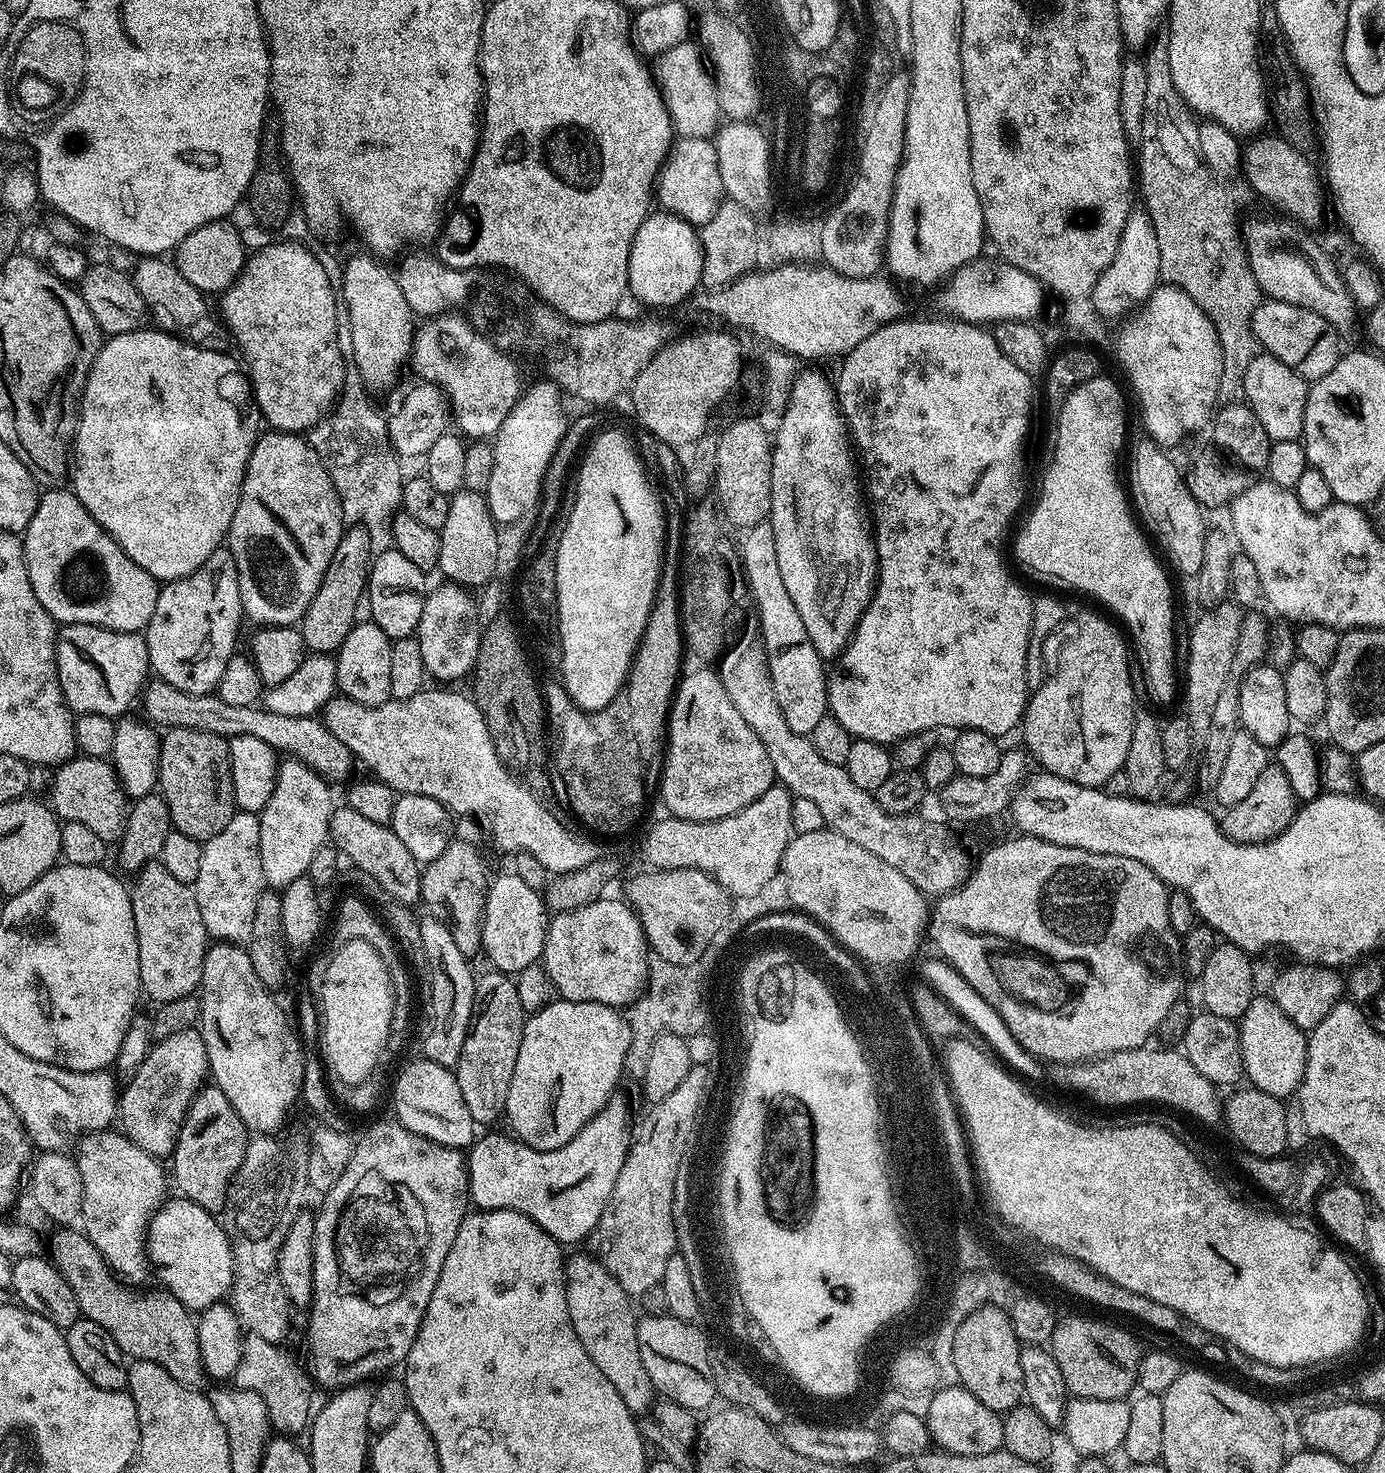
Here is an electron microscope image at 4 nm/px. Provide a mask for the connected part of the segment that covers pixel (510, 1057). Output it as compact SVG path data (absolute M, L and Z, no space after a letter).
M487 971L476 976L472 1025L468 1027L466 1042L462 1042L462 1054L454 1069L458 1090L462 1090L470 1118L478 1126L492 1124L504 1116L506 1094L510 1094L510 1078L514 1078L514 1062L518 1062L518 1046L522 1046L526 1019L515 979L507 972Z

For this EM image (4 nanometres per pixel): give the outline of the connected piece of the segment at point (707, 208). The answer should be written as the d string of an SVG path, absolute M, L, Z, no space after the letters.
M702 138L677 139L668 159L664 161L663 168L660 169L654 192L663 211L681 216L686 223L693 226L703 226L710 222L710 218L714 218L725 199L722 174L718 174L715 143L711 139Z

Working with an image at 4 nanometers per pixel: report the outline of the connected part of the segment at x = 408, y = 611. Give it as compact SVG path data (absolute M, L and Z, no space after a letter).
M389 550L379 553L373 559L372 568L368 571L366 608L372 611L371 623L380 627L382 634L386 634L389 640L401 640L416 635L418 618L422 618L426 595L424 580L426 573L418 570L418 566L410 563L401 552Z

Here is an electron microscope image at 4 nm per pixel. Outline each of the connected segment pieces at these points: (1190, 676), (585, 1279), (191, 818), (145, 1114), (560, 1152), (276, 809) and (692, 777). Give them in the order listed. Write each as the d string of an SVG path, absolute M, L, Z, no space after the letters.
M1225 602L1213 611L1209 611L1204 618L1190 628L1191 636L1188 670L1186 679L1182 684L1182 700L1184 696L1184 712L1188 724L1192 727L1193 733L1203 734L1206 726L1210 726L1210 714L1214 714L1214 706L1218 702L1218 694L1222 694L1225 684L1229 683L1231 672L1234 672L1234 661L1236 658L1236 639L1238 638L1238 630L1242 619L1242 612L1235 603Z
M576 1256L573 1260L571 1257L564 1269L566 1306L570 1310L570 1322L574 1326L574 1334L578 1334L578 1342L582 1342L582 1347L586 1350L586 1354L590 1354L594 1366L598 1366L598 1370L602 1370L602 1374L606 1374L608 1381L614 1382L614 1390L618 1390L618 1394L622 1394L622 1402L626 1402L628 1409L633 1414L651 1413L658 1393L656 1387L652 1385L651 1378L646 1374L646 1366L642 1366L642 1354L638 1354L638 1336L636 1334L638 1312L632 1309L633 1301L628 1293L622 1290L619 1281L604 1269L599 1259L589 1256Z
M173 727L165 731L160 741L158 792L170 810L175 831L201 842L214 838L238 811L228 740L198 729Z
M196 1028L178 1030L178 1034L170 1034L170 1038L155 1041L146 1059L138 1066L138 1074L134 1074L132 1081L123 1085L119 1093L118 1120L119 1123L124 1123L123 1135L134 1141L142 1150L146 1150L146 1154L157 1158L171 1157L173 1150L176 1149L180 1128L188 1116L188 1107L192 1105L196 1093L205 1087L209 1076L206 1042L202 1042Z
M619 1094L609 1097L597 1116L590 1118L566 1146L558 1146L558 1150L535 1152L530 1146L520 1143L515 1138L507 1140L492 1132L489 1136L481 1135L471 1145L466 1156L468 1166L468 1191L470 1200L477 1209L509 1208L515 1212L529 1216L546 1234L550 1234L561 1246L576 1244L595 1233L598 1222L604 1217L610 1194L614 1190L614 1182L618 1182L618 1173L622 1170L622 1162L626 1162L628 1147L632 1145L633 1124L628 1113L628 1104Z
M288 758L279 765L274 794L270 794L270 802L258 814L260 857L264 882L269 889L282 890L294 878L305 875L314 853L329 843L328 823L334 807L330 789L326 780L297 759Z
M715 671L690 673L681 679L672 701L666 733L666 755L658 796L664 799L673 817L684 820L718 820L750 806L770 790L776 780L776 771L766 754L766 746L758 742L758 734L746 726L742 714L730 702L723 682Z

